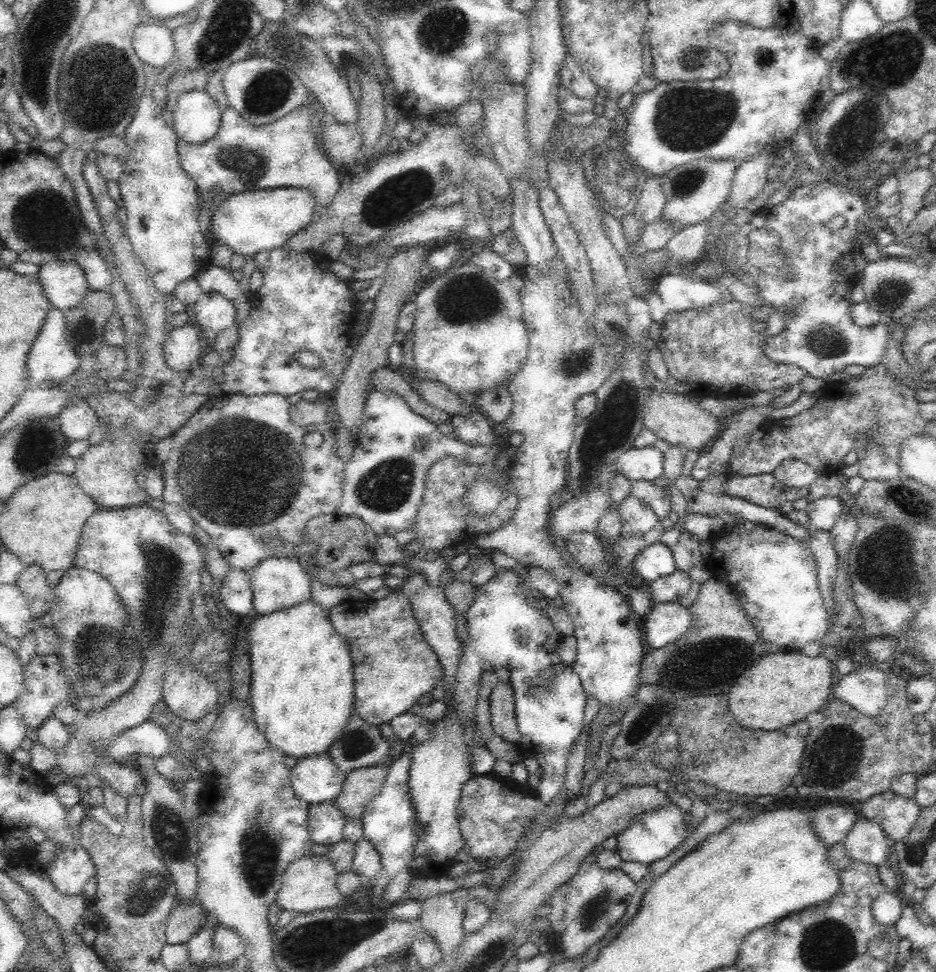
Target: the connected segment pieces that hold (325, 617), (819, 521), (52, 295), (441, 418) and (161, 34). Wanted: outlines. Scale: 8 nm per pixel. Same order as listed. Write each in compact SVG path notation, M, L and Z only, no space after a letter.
M312 600L302 602L296 606L290 606L288 609L276 610L268 615L262 615L256 618L250 628L248 628L248 652L250 653L251 686L249 690L250 706L255 716L256 726L259 731L269 740L269 743L288 756L294 758L306 758L314 754L326 753L330 746L340 738L340 732L344 732L346 722L354 713L354 673L352 659L348 643L337 634L331 620L329 619L329 610L319 606Z
M839 496L809 501L806 511L811 529L824 531L829 531L848 512Z
M73 259L44 263L36 275L51 307L62 312L76 308L89 291L84 271Z
M392 367L378 369L372 376L372 383L378 391L398 394L416 414L431 420L437 425L442 424L442 422L449 422L453 417L447 412L426 403L417 394L414 387L410 385L410 382L406 382L404 378L398 376Z
M152 22L140 23L133 32L132 44L139 59L156 69L165 67L175 53L172 24L152 24Z

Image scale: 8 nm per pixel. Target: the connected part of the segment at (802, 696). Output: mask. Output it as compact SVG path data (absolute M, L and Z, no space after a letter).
M776 652L762 656L732 686L728 706L733 717L752 730L778 730L804 720L807 714L820 711L832 696L832 663L824 656L810 657L800 652Z

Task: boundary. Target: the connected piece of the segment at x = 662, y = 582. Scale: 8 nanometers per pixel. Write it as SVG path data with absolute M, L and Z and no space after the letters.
M676 569L668 576L657 578L650 583L650 597L660 602L679 602L690 592L691 576L687 572Z

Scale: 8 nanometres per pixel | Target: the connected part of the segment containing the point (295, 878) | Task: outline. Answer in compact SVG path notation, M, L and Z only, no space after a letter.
M312 854L292 862L284 870L283 882L276 895L276 902L281 910L290 910L296 914L311 913L314 910L324 910L338 906L345 898L336 888L338 871L330 858L324 855Z

